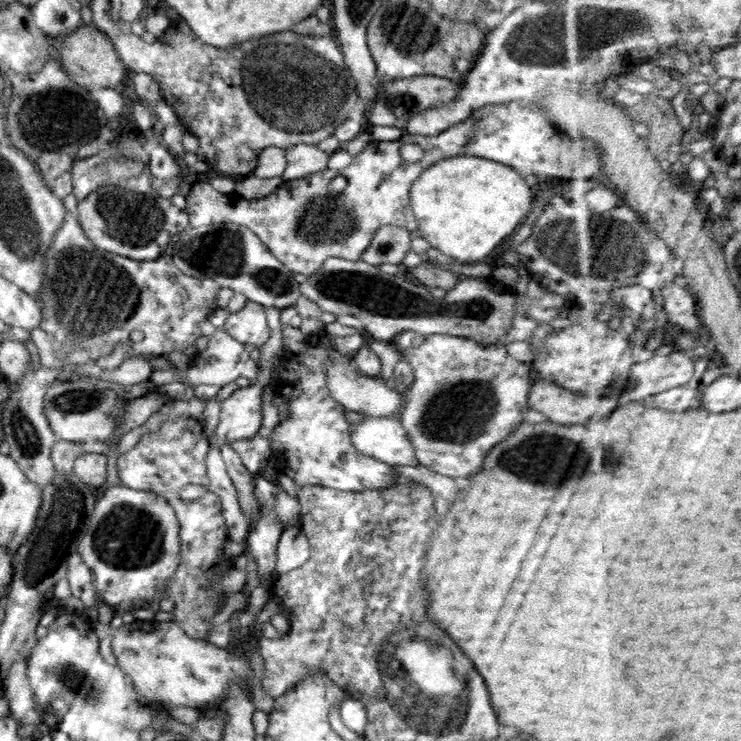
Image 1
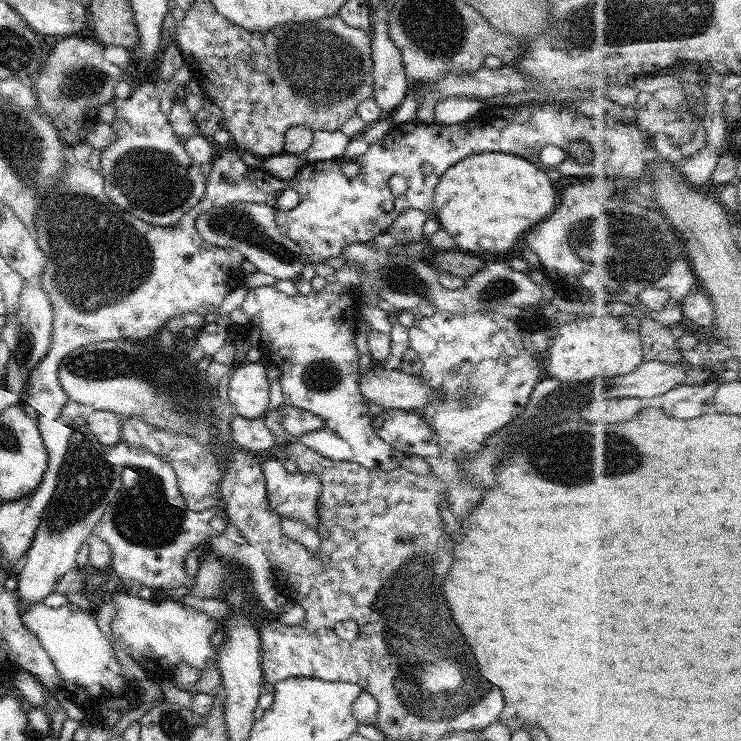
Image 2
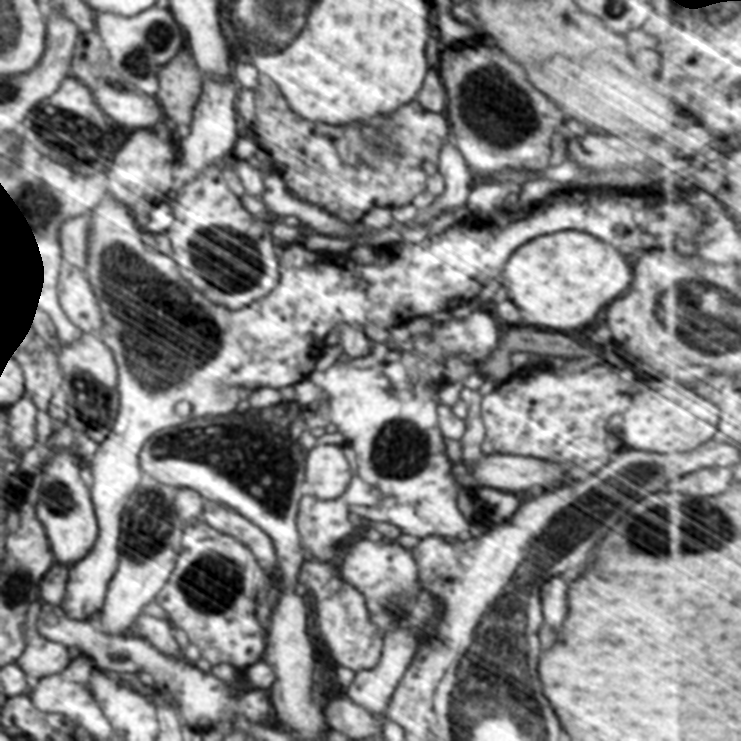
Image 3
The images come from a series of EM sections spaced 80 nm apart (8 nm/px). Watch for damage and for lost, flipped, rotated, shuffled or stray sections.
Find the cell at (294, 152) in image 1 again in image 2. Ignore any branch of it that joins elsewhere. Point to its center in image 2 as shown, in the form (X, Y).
(325, 146)

